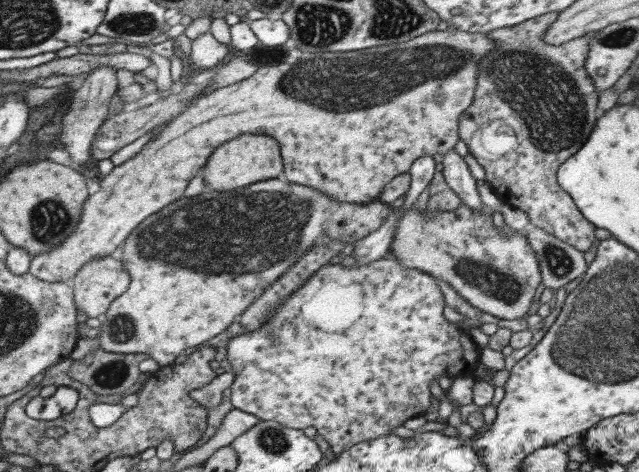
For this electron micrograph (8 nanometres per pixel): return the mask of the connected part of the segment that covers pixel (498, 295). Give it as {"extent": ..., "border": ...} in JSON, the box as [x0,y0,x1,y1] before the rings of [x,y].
{"extent":[389,201,541,320],"border":[[[462,201],[450,212],[420,214],[414,208],[404,210],[392,233],[389,247],[395,261],[404,268],[413,268],[433,277],[438,283],[446,282],[470,306],[502,320],[520,319],[526,316],[532,296],[541,282],[536,255],[528,244],[525,231],[519,234],[508,227],[494,228],[490,210],[480,214],[472,212]]]}

